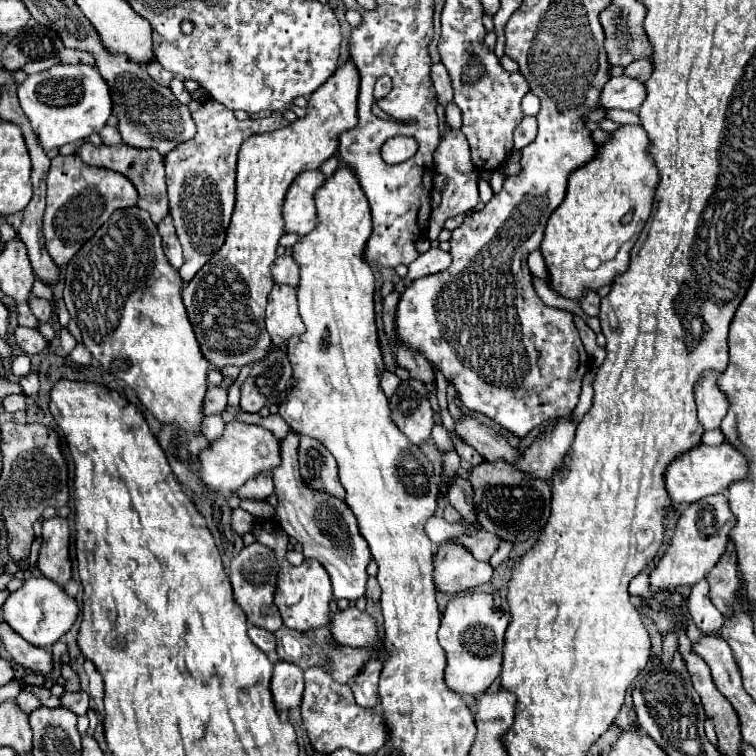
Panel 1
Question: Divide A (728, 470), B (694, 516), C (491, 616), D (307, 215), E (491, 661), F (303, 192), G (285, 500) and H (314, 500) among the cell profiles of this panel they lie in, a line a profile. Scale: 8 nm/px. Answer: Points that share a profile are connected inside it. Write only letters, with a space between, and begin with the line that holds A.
A
B
C E
D F
G H

